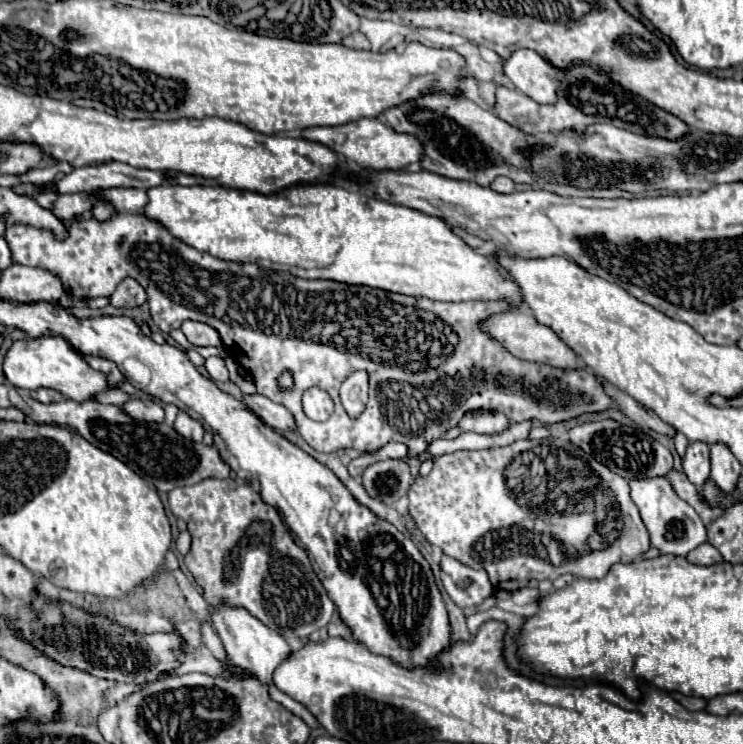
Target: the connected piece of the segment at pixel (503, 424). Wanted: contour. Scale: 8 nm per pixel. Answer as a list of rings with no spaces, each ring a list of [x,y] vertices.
[[[480,409],[480,411],[470,411],[466,413],[458,427],[462,431],[474,431],[474,433],[488,433],[488,435],[494,435],[494,433],[500,433],[502,429],[506,429],[510,425],[508,417],[504,413],[494,413],[494,411],[488,411],[488,409]]]

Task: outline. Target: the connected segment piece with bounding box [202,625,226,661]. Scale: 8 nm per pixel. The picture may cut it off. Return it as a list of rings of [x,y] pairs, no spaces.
[[[202,625],[202,641],[204,641],[204,645],[214,653],[214,657],[216,657],[216,659],[224,661],[226,653],[224,653],[222,641],[220,641],[220,637],[216,637],[216,633],[212,631],[212,627],[210,627],[210,625]]]

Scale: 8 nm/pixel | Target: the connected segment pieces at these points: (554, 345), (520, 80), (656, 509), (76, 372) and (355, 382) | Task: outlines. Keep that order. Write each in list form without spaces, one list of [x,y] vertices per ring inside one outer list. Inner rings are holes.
[[[520,307],[520,309],[508,311],[508,313],[494,315],[494,317],[486,319],[484,329],[518,359],[544,363],[544,365],[558,367],[558,369],[578,369],[580,367],[580,361],[578,361],[576,353],[550,327],[538,325],[528,307]]]
[[[516,49],[504,59],[504,75],[520,93],[538,103],[554,103],[558,73],[560,71],[534,49]]]
[[[654,477],[654,479],[632,479],[630,483],[630,497],[640,509],[642,521],[650,533],[650,543],[660,549],[662,555],[672,553],[686,557],[690,551],[694,551],[698,545],[706,543],[706,525],[696,513],[692,505],[688,505],[684,499],[680,499],[672,489],[666,477]]]
[[[40,337],[40,339],[14,341],[4,361],[4,375],[8,383],[12,383],[18,389],[48,387],[48,389],[60,391],[66,399],[72,399],[76,403],[84,403],[98,393],[114,389],[108,377],[92,369],[84,361],[84,357],[78,351],[74,351],[74,347],[62,337]]]
[[[354,371],[346,377],[346,381],[340,387],[340,399],[350,417],[358,417],[368,401],[368,373],[366,371]]]

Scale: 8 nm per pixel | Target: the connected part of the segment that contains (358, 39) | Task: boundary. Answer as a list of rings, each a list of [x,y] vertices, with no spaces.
[[[358,31],[352,33],[352,35],[348,35],[348,37],[344,37],[342,43],[344,43],[346,47],[352,47],[352,49],[370,49],[368,39],[366,39],[362,33],[358,33]]]

